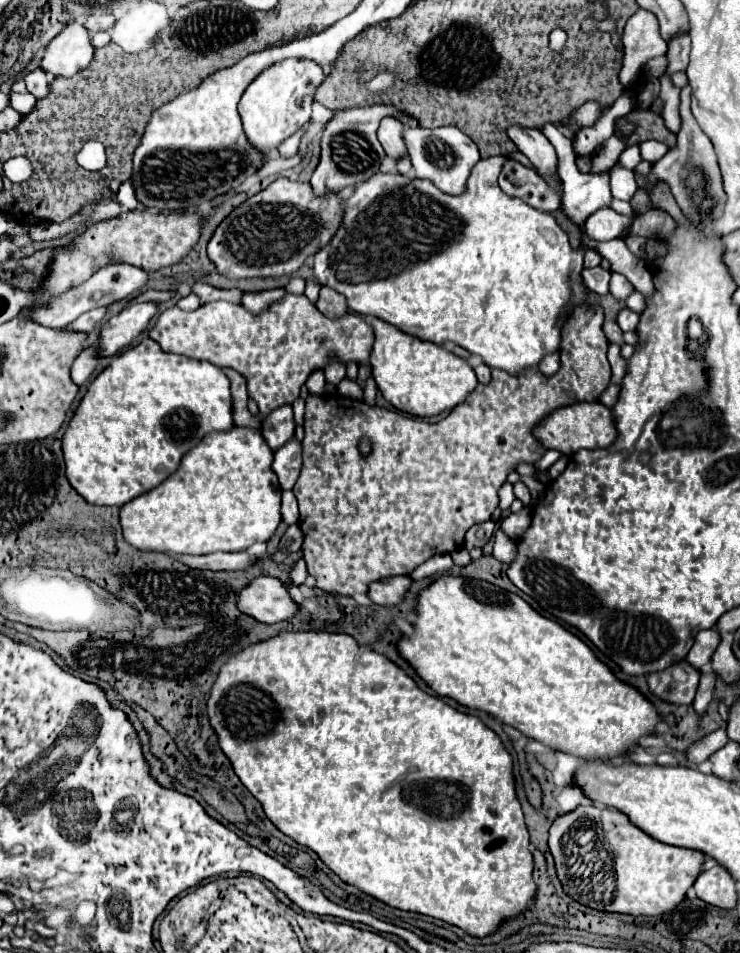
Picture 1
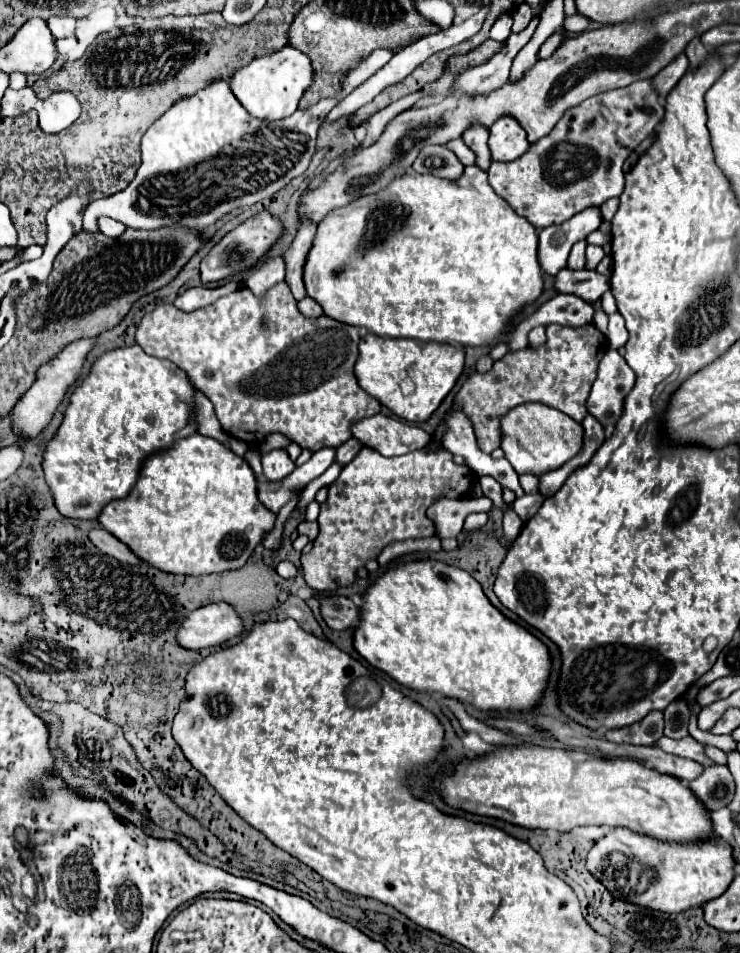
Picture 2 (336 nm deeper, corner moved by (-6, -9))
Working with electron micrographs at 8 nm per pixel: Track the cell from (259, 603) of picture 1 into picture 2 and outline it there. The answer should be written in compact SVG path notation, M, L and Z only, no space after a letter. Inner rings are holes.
M209 603L183 621L183 629L179 629L179 645L185 649L205 649L221 645L241 633L243 619L229 603Z

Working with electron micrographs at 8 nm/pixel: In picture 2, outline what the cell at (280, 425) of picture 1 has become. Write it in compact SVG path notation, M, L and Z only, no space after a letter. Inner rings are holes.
M273 449L269 453L263 453L261 461L263 461L263 473L269 481L283 479L287 477L287 473L291 473L291 469L295 469L295 463L285 449Z

